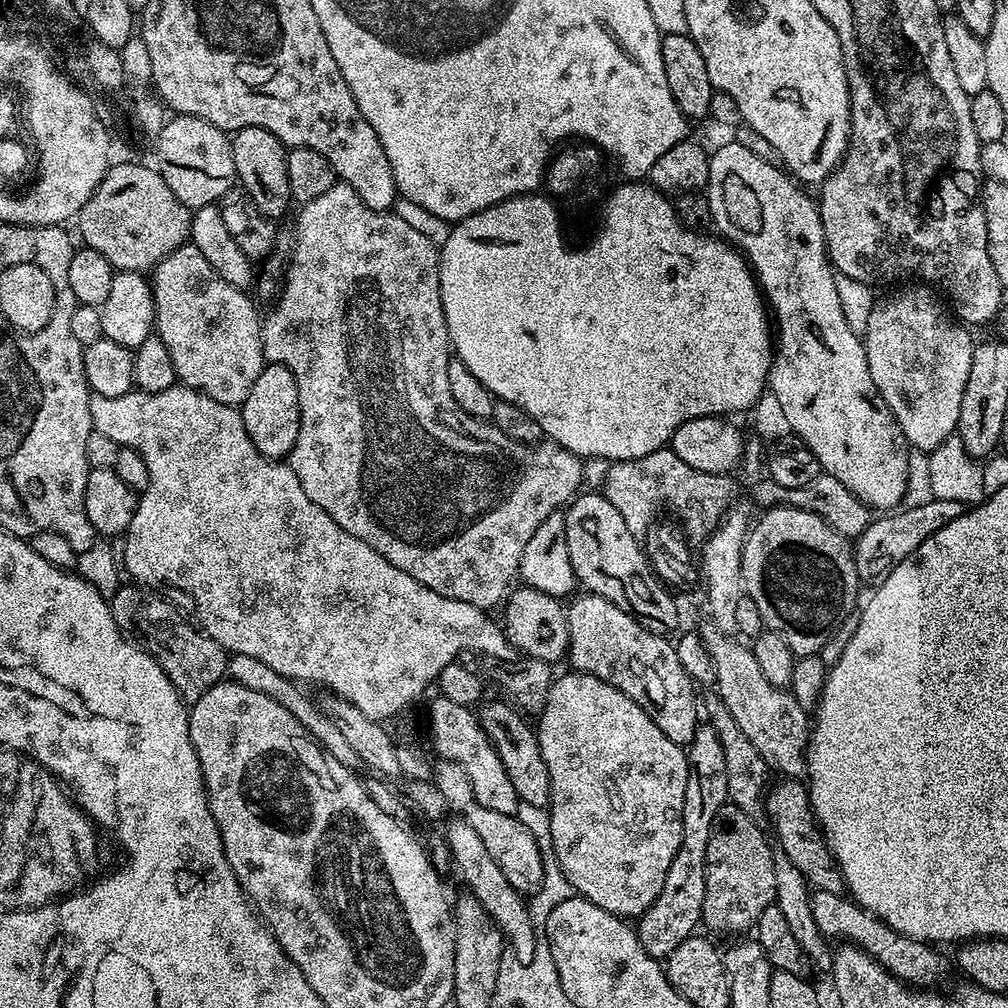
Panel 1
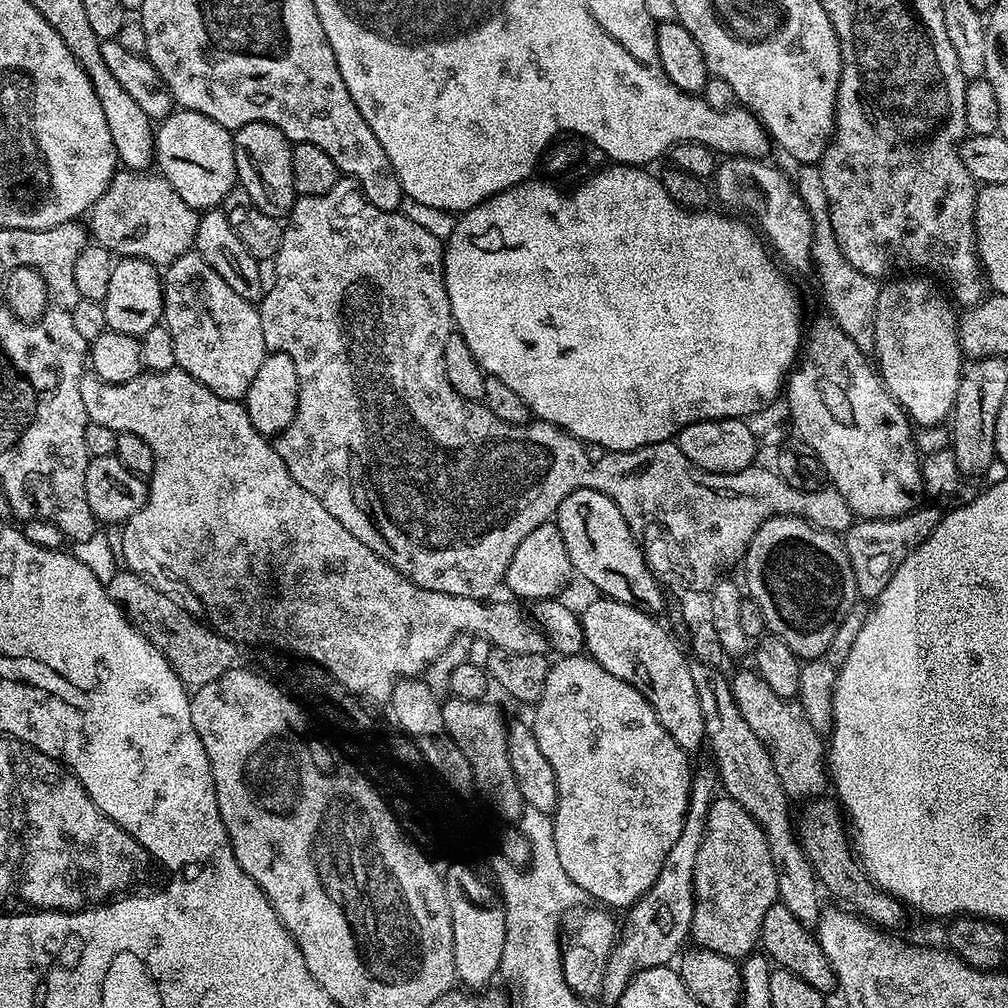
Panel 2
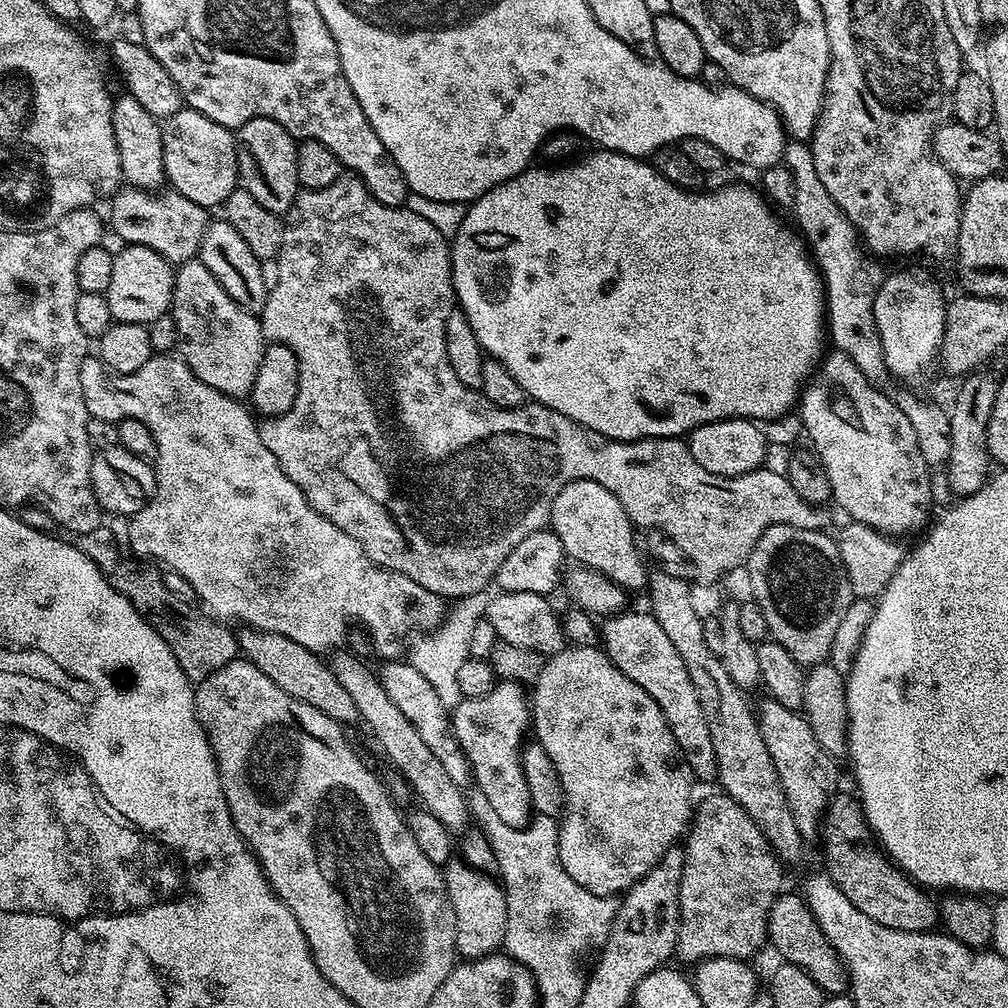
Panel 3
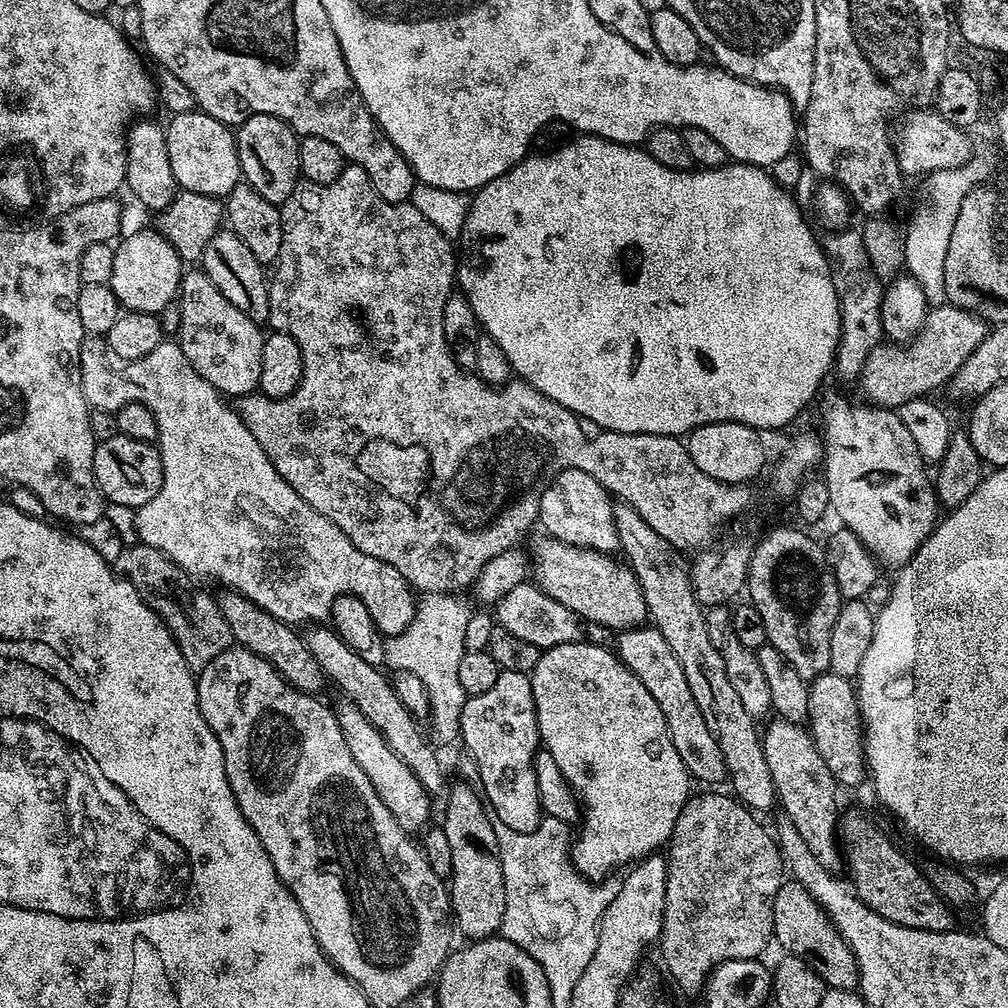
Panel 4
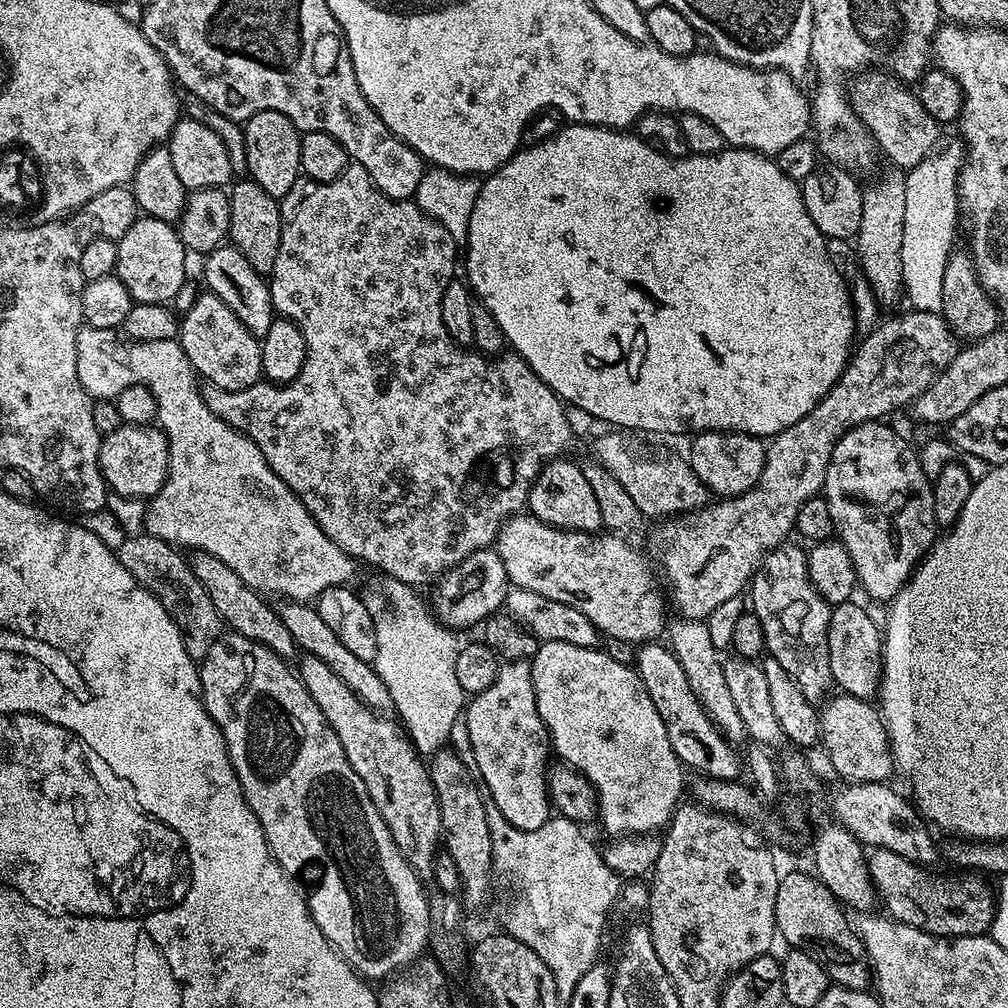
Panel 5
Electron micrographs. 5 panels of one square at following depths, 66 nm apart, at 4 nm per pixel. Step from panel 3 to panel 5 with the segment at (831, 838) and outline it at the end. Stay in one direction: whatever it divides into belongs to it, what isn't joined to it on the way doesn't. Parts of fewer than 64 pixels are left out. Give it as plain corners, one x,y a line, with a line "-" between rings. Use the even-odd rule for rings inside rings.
874,848
867,853
868,873
876,888
879,903
884,903
883,911
899,924
914,926
923,932
935,936
983,936
991,929
992,919
996,917
996,898
993,889
983,884
981,877
972,874
969,880
955,880
948,876
943,880
940,876
931,876
927,867
912,864
906,858
894,854
885,848

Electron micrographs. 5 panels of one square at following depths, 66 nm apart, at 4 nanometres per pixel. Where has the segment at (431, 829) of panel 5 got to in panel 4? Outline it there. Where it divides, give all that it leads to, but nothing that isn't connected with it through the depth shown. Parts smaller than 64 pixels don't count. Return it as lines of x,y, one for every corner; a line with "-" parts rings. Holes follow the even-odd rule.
341,699
339,703
340,705
335,705
334,711
338,726
342,730
342,738
346,738
346,746
354,762
362,766
362,774
370,778
370,786
378,790
378,798
386,802
386,810
394,814
394,822
398,822
398,826
402,826
402,830
409,834
416,834
416,831
419,833
427,829
430,824
428,819
432,816
433,797
423,788
422,783
418,782
414,771
410,770
410,767
406,766
406,763
402,762
402,759
390,748
386,738
382,738
382,734
374,730
366,714
362,714
358,706
354,706
346,699

